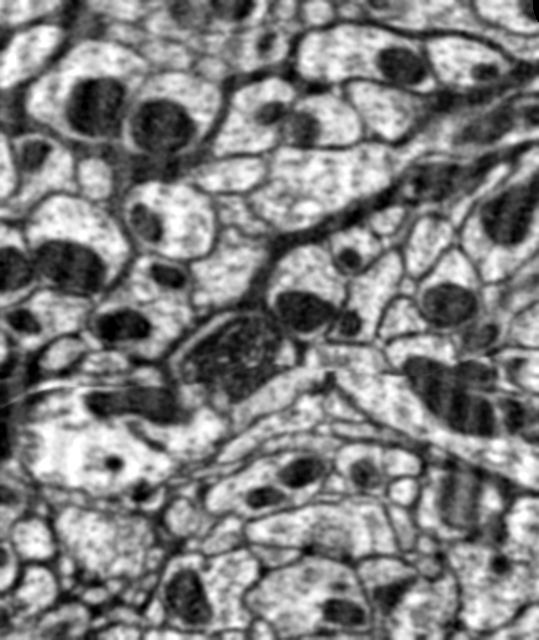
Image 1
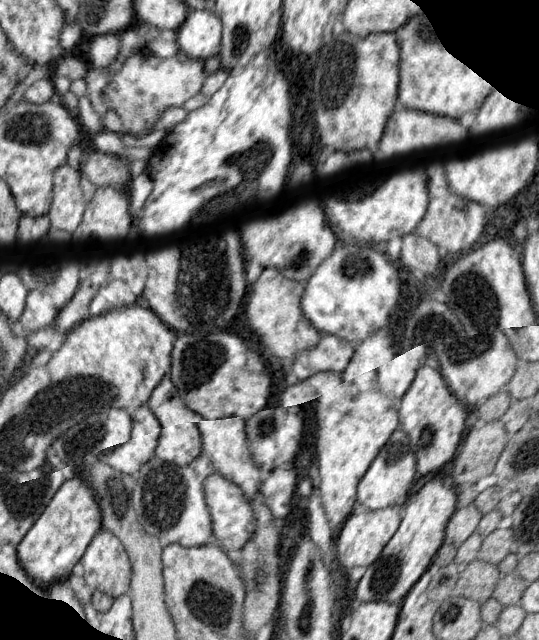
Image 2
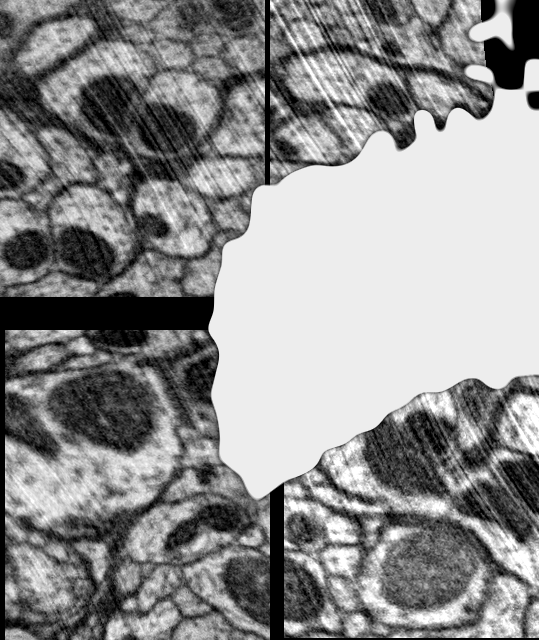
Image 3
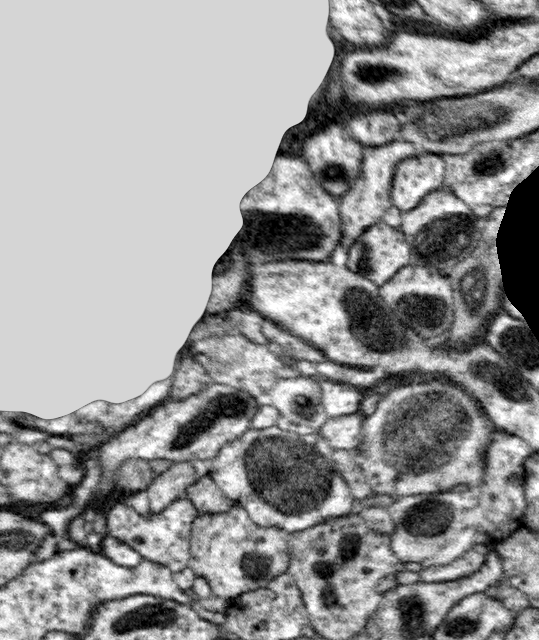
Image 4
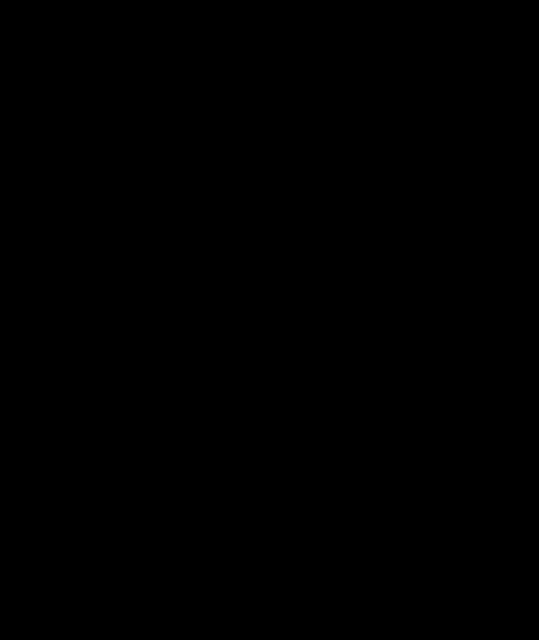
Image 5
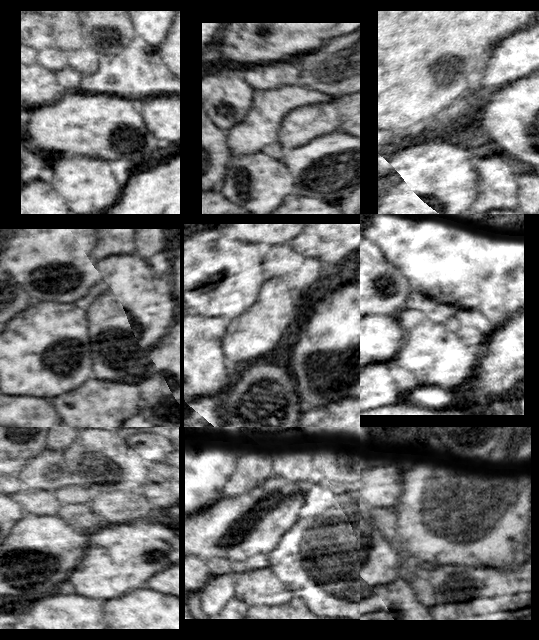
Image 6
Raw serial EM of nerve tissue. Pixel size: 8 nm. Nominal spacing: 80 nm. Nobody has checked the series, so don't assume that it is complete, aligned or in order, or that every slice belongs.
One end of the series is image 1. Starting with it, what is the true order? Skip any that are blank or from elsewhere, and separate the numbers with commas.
1, 2, 3, 4, 6

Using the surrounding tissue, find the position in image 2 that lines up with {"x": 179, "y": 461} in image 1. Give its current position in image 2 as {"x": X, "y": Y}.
{"x": 169, "y": 199}

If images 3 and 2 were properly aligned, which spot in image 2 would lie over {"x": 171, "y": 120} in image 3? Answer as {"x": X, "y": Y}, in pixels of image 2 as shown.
{"x": 465, "y": 350}

